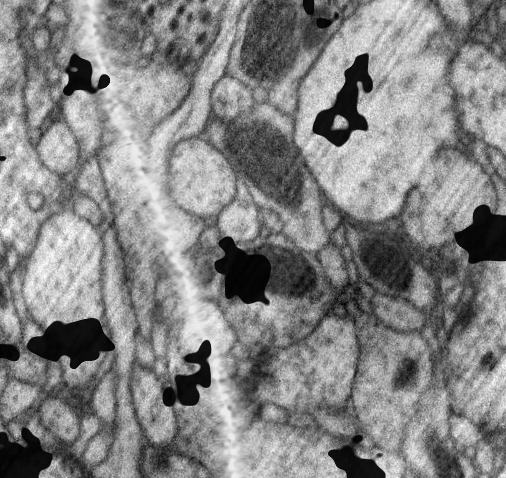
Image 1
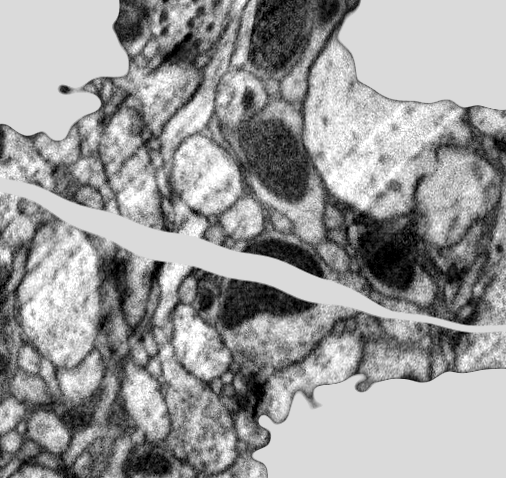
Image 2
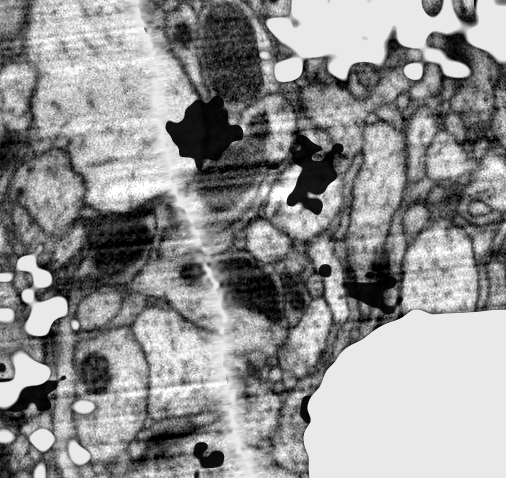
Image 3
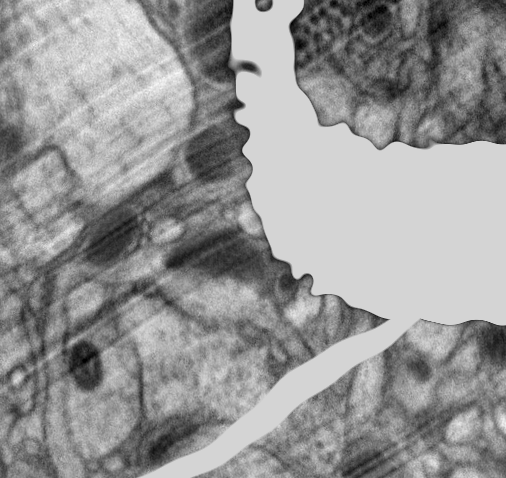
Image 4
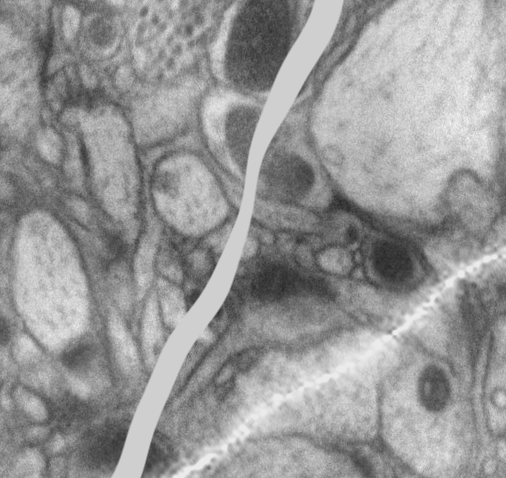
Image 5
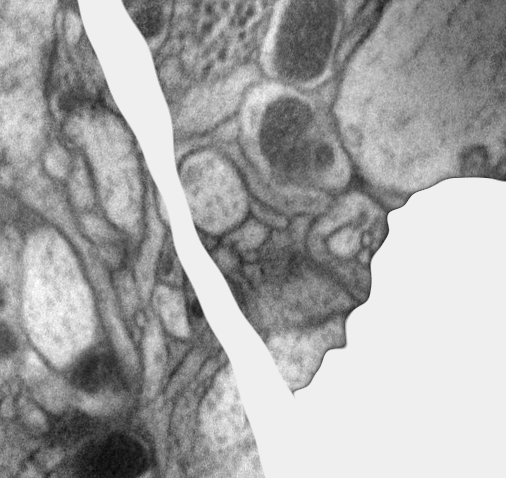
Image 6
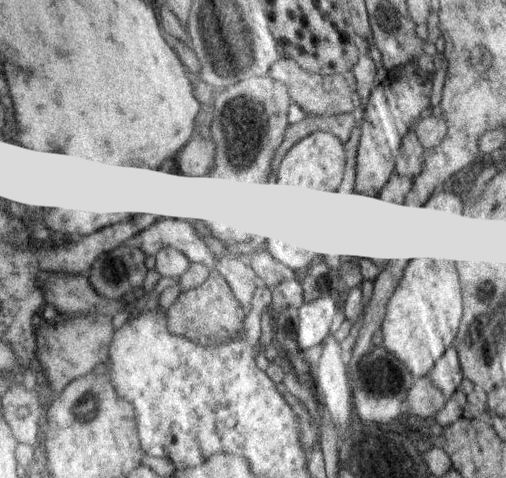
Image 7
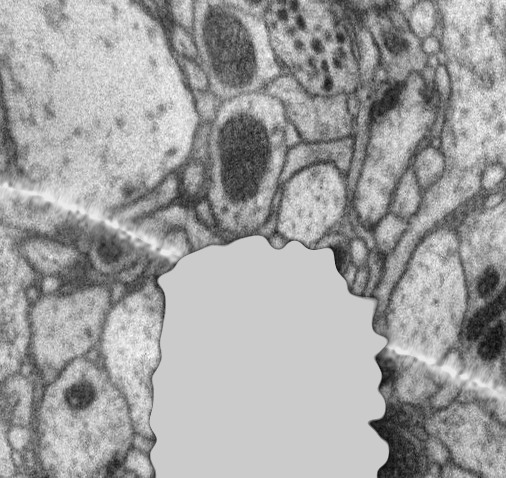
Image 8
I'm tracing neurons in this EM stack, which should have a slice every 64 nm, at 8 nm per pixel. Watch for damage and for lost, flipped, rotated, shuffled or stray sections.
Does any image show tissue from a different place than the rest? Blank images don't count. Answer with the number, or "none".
none

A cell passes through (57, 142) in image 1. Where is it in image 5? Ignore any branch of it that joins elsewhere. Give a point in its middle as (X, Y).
(46, 144)

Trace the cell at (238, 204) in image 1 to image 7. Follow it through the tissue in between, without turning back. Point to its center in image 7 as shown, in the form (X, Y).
(265, 267)

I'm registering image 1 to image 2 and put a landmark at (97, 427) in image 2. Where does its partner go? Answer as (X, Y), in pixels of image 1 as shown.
(103, 418)

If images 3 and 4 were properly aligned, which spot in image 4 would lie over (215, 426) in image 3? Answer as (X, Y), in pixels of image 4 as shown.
(208, 426)

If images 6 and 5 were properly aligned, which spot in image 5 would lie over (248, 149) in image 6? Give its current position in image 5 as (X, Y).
(219, 157)

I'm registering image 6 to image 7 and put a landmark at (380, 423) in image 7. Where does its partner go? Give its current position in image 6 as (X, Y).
(107, 422)

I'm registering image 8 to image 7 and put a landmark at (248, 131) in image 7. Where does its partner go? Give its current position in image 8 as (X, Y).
(250, 152)

